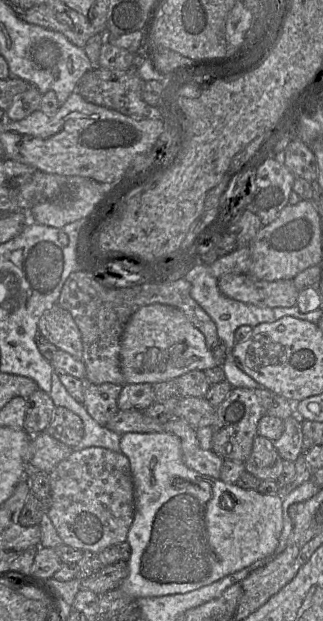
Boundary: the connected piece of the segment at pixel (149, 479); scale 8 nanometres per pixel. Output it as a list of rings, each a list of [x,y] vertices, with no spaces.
[[[124,433],[120,437],[120,451],[129,459],[131,475],[135,492],[135,513],[132,525],[127,535],[127,542],[131,547],[131,556],[128,560],[129,575],[120,584],[121,588],[133,599],[142,597],[159,597],[187,593],[210,585],[228,575],[240,571],[256,561],[271,555],[278,546],[283,529],[282,495],[264,495],[257,490],[245,490],[235,483],[229,484],[219,478],[204,476],[189,468],[183,458],[181,441],[172,433]]]

